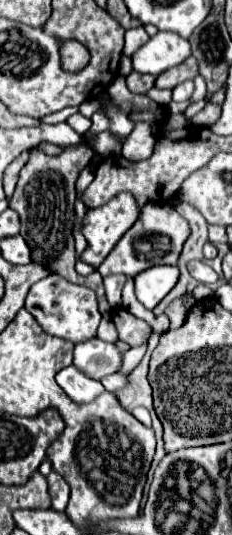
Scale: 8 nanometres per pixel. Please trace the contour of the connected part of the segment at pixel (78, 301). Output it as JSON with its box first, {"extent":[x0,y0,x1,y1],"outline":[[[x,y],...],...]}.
{"extent":[25,274,101,344],"outline":[[[51,274],[51,276],[39,280],[37,284],[33,284],[33,288],[29,290],[29,296],[25,300],[25,308],[35,316],[35,320],[41,324],[41,328],[47,334],[61,336],[73,344],[93,338],[97,332],[99,320],[101,320],[95,292],[85,286],[71,284],[69,280],[65,280],[57,274]]]}

